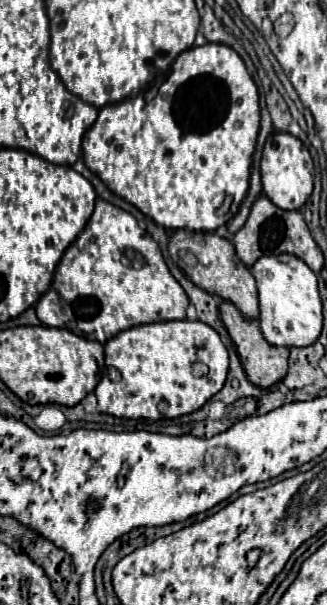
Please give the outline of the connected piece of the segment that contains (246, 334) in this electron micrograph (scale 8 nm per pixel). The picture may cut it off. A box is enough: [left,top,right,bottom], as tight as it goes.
[220,302,288,388]

